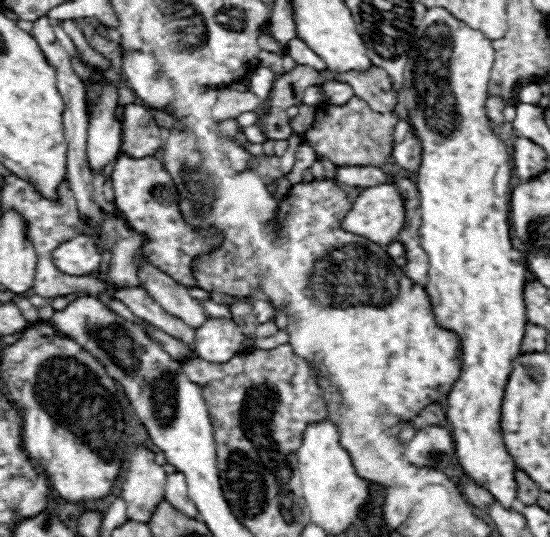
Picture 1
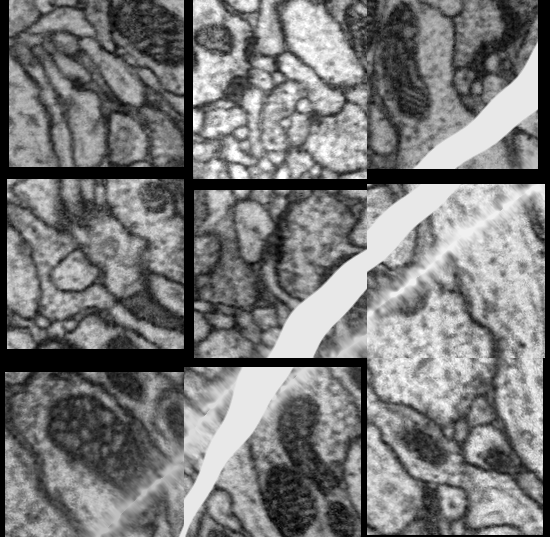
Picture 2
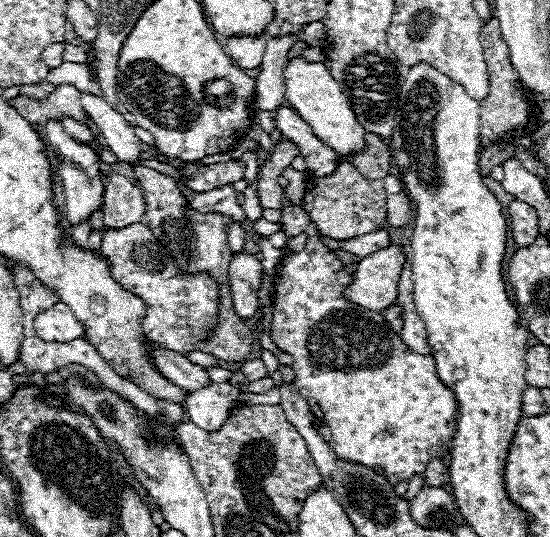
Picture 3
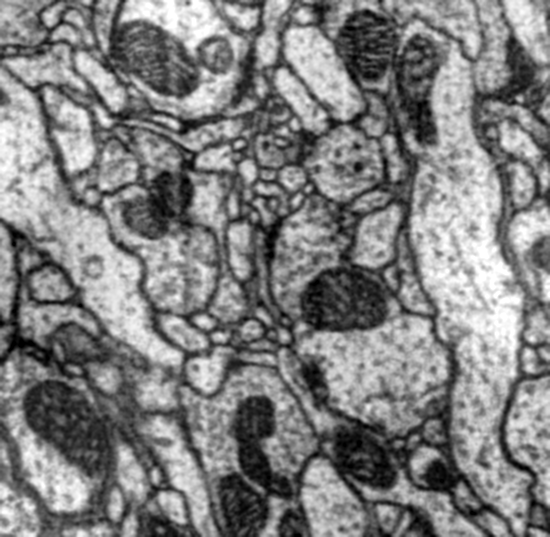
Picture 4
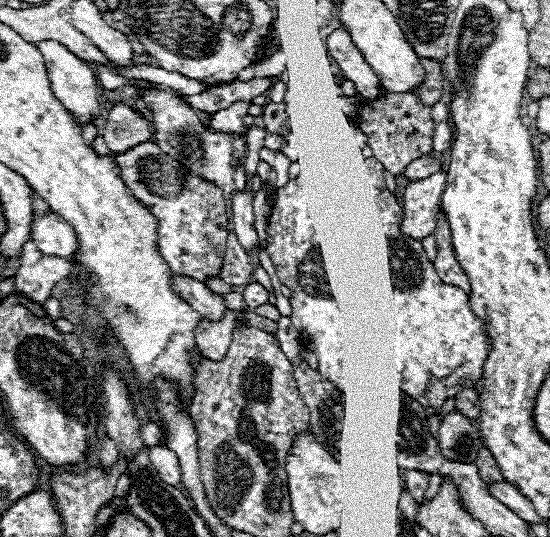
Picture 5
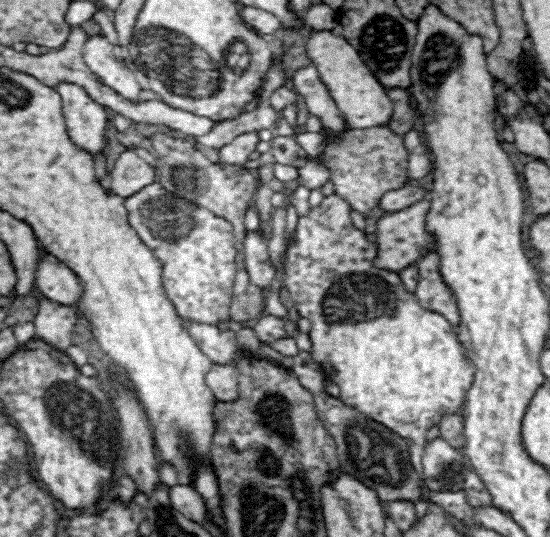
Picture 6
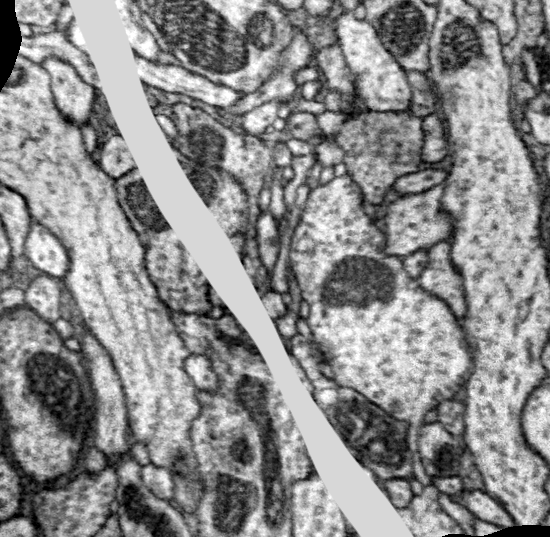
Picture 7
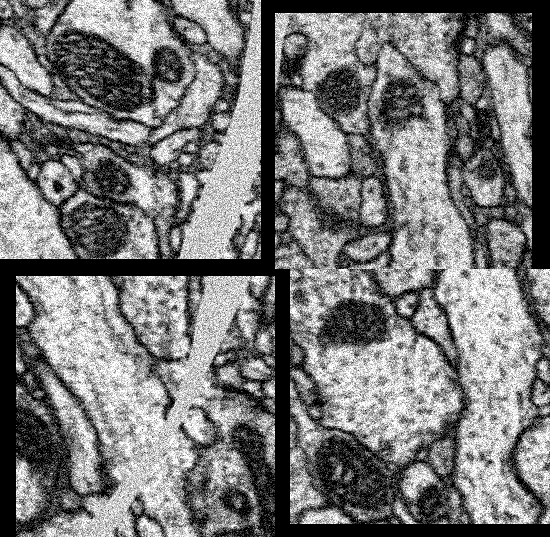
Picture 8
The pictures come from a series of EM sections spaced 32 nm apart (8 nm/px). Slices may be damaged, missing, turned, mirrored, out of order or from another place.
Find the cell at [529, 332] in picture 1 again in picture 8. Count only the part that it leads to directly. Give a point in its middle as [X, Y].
[542, 394]

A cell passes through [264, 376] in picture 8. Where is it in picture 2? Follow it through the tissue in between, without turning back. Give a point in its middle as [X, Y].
[265, 317]

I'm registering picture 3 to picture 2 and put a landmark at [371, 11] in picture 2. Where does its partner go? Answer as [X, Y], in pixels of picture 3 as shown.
[391, 83]

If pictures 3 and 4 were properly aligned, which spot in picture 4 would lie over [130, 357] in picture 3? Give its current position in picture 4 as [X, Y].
[126, 318]

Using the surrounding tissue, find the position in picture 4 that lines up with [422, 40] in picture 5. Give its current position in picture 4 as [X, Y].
[367, 71]

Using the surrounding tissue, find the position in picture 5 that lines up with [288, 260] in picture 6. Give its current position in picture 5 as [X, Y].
[270, 227]

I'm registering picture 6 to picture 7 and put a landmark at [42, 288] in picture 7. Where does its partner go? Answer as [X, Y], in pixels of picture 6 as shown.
[52, 318]

